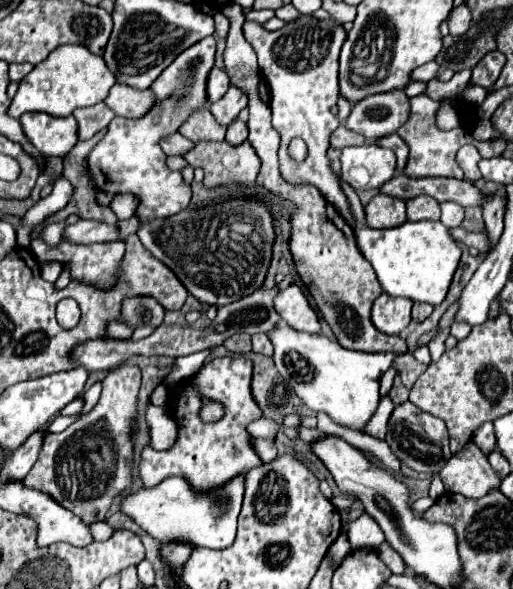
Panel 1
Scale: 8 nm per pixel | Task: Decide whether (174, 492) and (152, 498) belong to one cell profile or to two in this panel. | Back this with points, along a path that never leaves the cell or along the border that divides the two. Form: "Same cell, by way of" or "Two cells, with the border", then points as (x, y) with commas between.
Same cell, by way of (163, 490)

